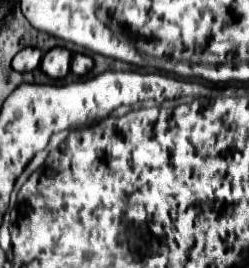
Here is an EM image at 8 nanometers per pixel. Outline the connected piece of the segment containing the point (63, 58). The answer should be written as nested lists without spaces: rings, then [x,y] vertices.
[[[54,47],[52,51],[48,51],[42,57],[42,71],[52,77],[52,79],[64,79],[70,73],[70,61],[72,61],[72,53],[64,47]]]

